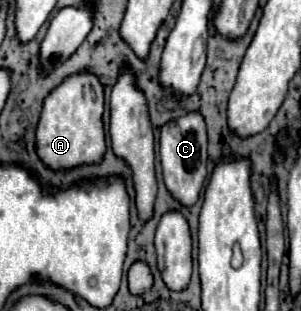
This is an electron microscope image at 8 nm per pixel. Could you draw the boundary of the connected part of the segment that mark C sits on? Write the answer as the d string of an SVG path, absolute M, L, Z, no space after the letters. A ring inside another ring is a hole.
M199 111L185 113L161 127L161 165L167 189L183 205L193 205L199 199L199 191L207 177L207 127Z

